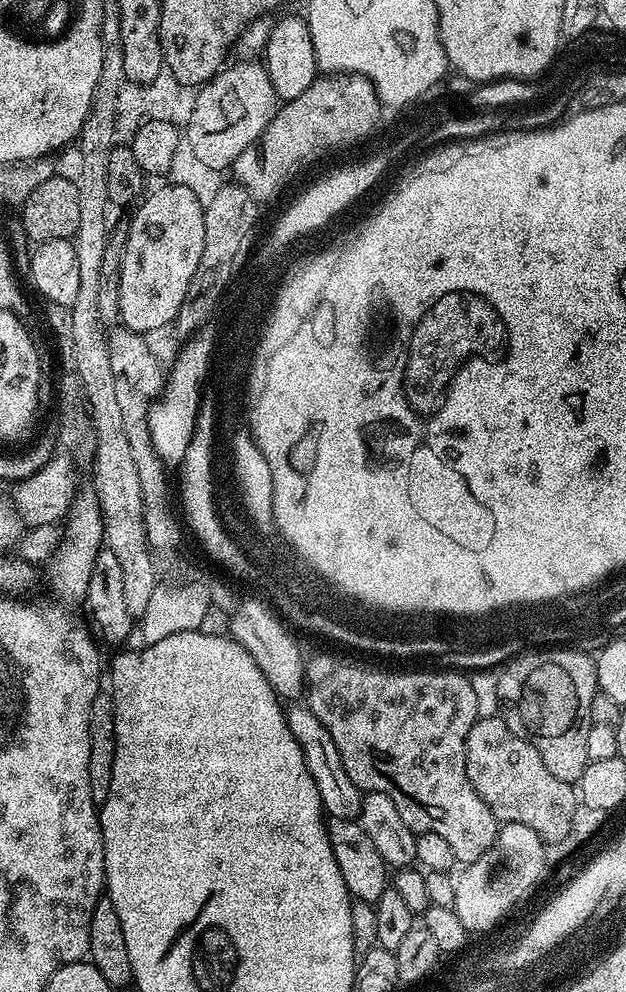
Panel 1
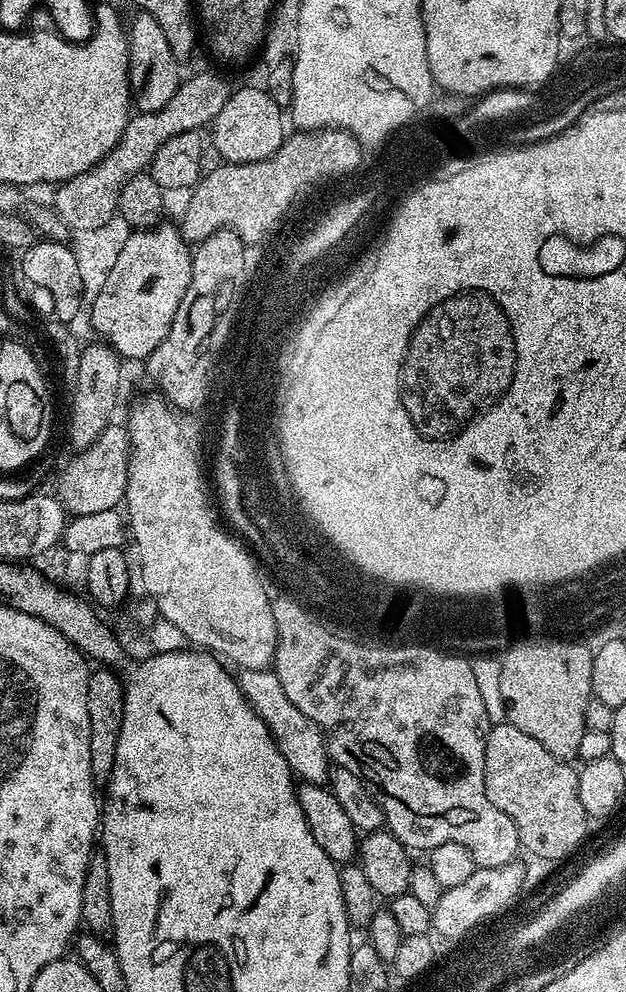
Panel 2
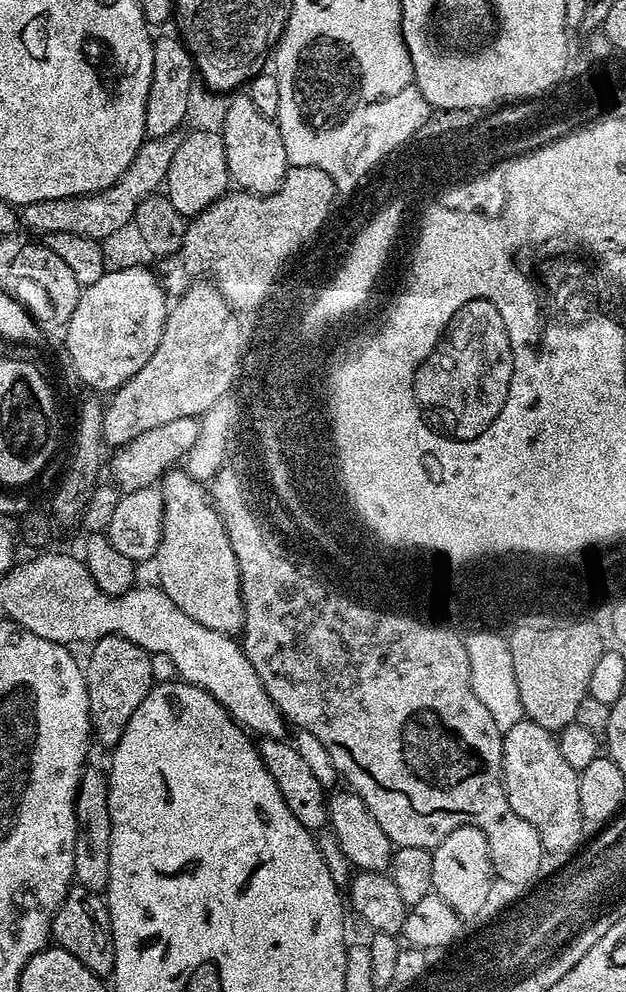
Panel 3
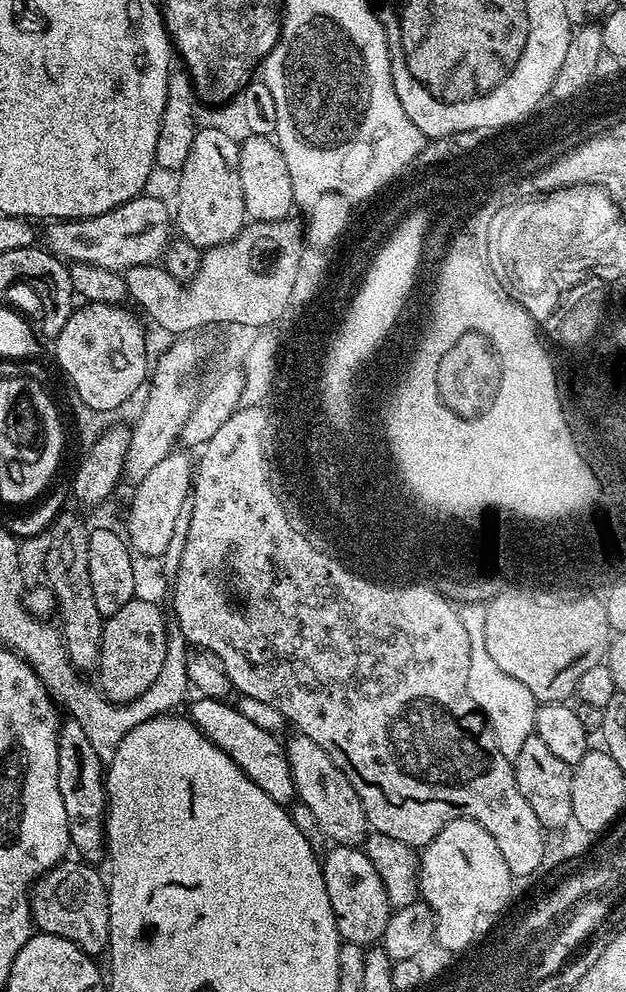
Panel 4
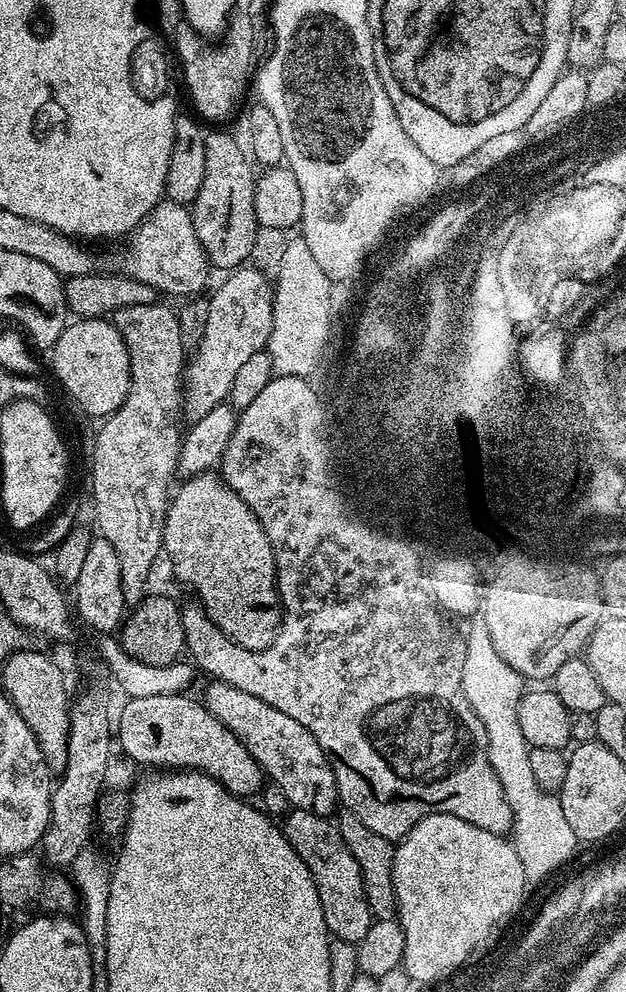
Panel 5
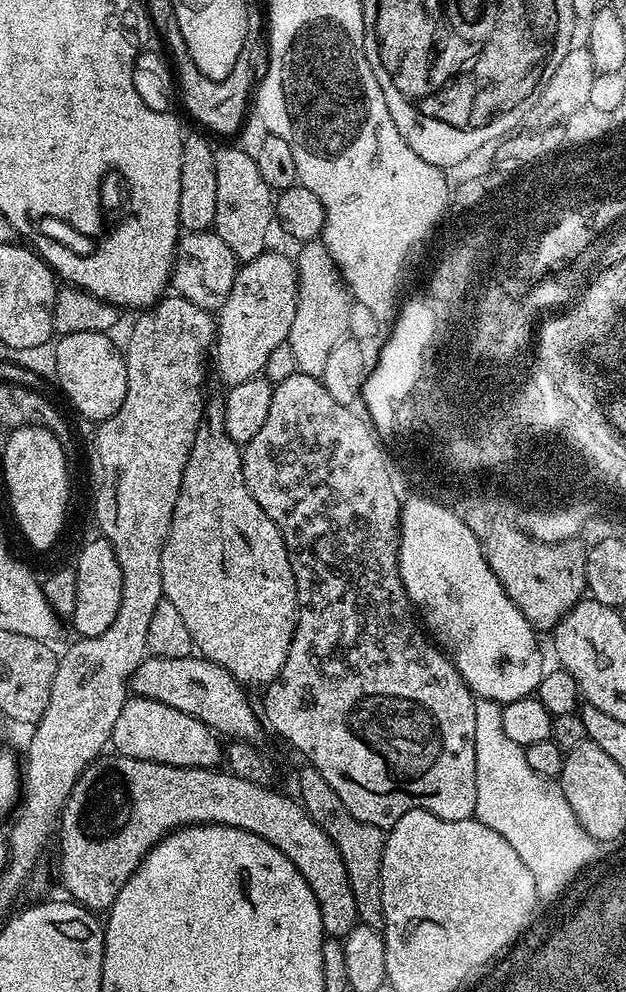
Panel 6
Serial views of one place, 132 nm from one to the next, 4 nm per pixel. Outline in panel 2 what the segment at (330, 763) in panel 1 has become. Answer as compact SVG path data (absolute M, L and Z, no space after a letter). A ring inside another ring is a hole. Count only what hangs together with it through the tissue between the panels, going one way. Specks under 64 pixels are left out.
M266 668L243 669L239 673L238 683L248 699L248 704L266 722L282 758L286 758L293 777L306 784L327 785L330 780L330 757L328 744L324 741L324 731L313 720L306 718L306 714L302 714L302 710L294 706L294 702L290 702L286 690L282 690L282 682L278 682L275 671Z

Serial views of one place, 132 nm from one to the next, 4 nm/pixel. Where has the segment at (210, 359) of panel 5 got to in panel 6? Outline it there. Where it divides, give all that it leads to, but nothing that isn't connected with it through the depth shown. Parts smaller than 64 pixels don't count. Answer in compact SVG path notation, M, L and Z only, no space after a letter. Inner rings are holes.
M266 250L258 258L237 267L234 286L230 286L230 294L215 317L216 372L225 380L225 385L257 379L265 371L270 354L288 339L298 294L297 261L291 255Z

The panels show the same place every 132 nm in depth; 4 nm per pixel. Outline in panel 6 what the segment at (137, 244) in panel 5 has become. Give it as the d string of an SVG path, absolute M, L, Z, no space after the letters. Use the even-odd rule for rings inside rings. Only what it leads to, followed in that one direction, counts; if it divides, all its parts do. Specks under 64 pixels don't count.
M216 231L189 232L181 235L176 246L170 284L175 295L194 302L194 306L219 310L230 294L230 286L234 286L237 267L236 255L230 250L230 246L226 246L226 242L222 242L222 238L218 238Z

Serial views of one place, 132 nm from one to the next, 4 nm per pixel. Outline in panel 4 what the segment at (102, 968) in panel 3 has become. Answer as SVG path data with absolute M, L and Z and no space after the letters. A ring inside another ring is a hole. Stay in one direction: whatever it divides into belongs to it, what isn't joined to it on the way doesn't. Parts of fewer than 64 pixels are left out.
M65 858L38 877L28 901L32 907L32 923L39 931L66 938L66 942L74 942L86 955L100 958L108 951L110 910L108 885L105 877L96 871L93 865L79 858Z

